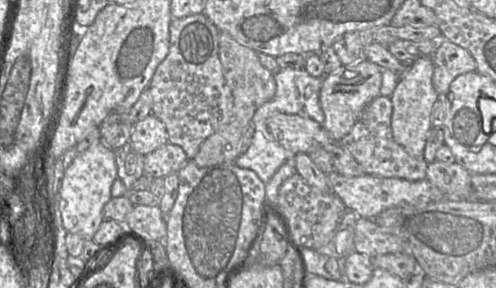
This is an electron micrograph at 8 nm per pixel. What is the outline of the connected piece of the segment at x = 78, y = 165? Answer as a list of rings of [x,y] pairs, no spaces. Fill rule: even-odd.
[[[95,141],[86,151],[78,153],[65,170],[60,185],[60,211],[67,232],[93,239],[103,221],[103,208],[111,198],[111,187],[117,178],[114,150],[103,141]]]

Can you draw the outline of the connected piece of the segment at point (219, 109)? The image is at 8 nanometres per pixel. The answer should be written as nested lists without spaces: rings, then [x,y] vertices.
[[[204,14],[174,18],[170,47],[149,84],[152,114],[166,127],[168,142],[180,146],[193,159],[204,140],[232,119],[233,96],[219,57],[220,30]]]

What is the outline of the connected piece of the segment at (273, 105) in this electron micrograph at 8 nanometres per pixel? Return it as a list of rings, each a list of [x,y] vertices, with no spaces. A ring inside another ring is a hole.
[[[284,68],[274,74],[274,79],[276,82],[275,96],[261,105],[251,119],[258,132],[260,129],[263,130],[263,121],[267,126],[267,119],[279,112],[304,114],[323,125],[325,116],[320,105],[320,90],[323,78],[313,77],[305,69]]]

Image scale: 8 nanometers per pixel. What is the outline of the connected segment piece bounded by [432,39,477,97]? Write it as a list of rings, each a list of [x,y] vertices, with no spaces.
[[[446,39],[438,42],[432,58],[432,83],[440,97],[448,92],[450,84],[457,76],[477,70],[476,61],[470,52]]]

